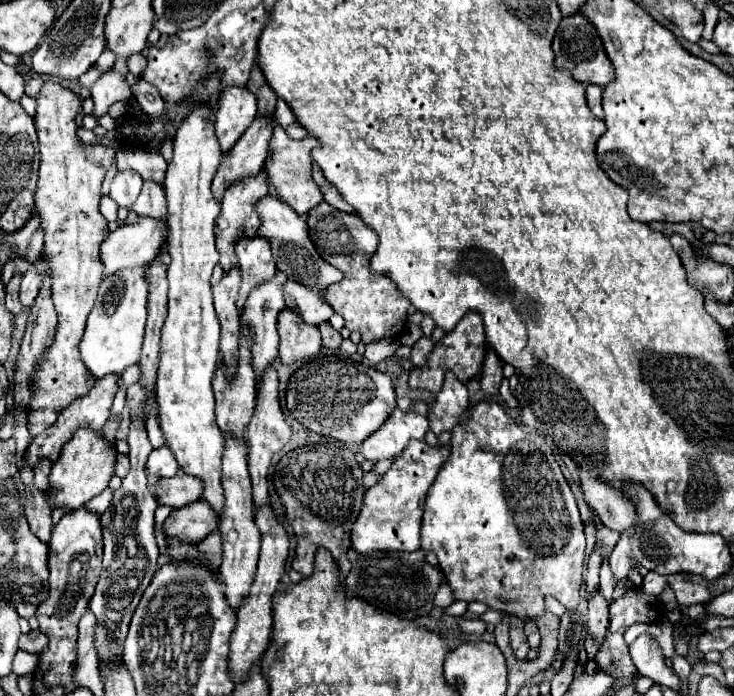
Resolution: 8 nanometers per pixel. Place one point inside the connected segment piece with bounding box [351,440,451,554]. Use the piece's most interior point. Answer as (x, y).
(390, 519)

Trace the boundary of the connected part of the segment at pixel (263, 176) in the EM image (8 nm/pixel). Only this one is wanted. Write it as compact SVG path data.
M257 172L255 176L247 176L243 180L237 180L235 184L231 184L231 188L227 188L223 202L221 202L221 214L215 220L215 232L217 232L217 250L221 254L219 264L223 266L223 270L233 268L237 264L237 256L235 256L235 244L239 240L241 234L245 236L255 236L255 232L259 230L259 212L255 212L255 204L263 198L269 196L269 180L267 180L267 172Z

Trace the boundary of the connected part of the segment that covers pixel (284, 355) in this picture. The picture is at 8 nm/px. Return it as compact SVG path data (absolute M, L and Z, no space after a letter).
M283 310L279 314L277 330L281 336L279 358L285 366L297 360L313 360L321 350L321 334L317 326L305 324L295 312Z

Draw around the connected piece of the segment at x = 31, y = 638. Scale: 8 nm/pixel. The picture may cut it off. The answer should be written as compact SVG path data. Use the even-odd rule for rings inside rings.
M31 630L29 634L21 634L21 640L19 640L19 648L25 650L25 652L31 652L31 654L37 654L41 652L43 648L47 646L47 636L39 630Z

